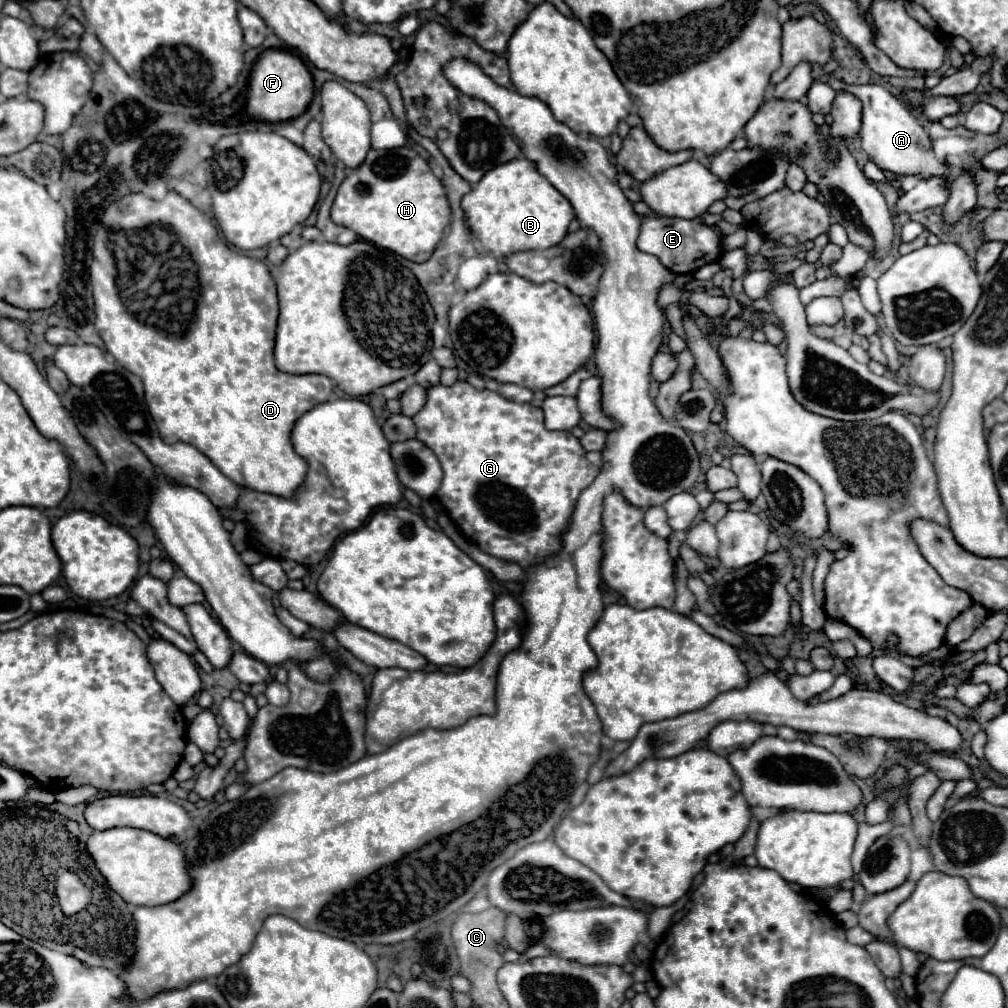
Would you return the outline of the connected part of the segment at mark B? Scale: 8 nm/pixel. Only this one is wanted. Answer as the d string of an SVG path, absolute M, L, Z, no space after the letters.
M526 158L510 160L486 172L486 176L478 184L474 184L472 190L462 198L462 210L464 210L466 226L476 234L484 250L490 256L500 260L516 252L542 250L542 248L552 248L554 244L560 244L568 232L568 224L574 220L574 210L570 202L542 174L538 174L534 164L530 164L530 160Z

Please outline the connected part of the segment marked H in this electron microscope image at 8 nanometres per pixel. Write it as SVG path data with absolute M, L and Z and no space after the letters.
M402 146L396 150L370 150L366 160L340 184L332 204L332 220L338 226L352 228L358 236L380 248L388 248L412 262L426 262L450 222L450 204L440 178L434 176L428 162L412 148Z

